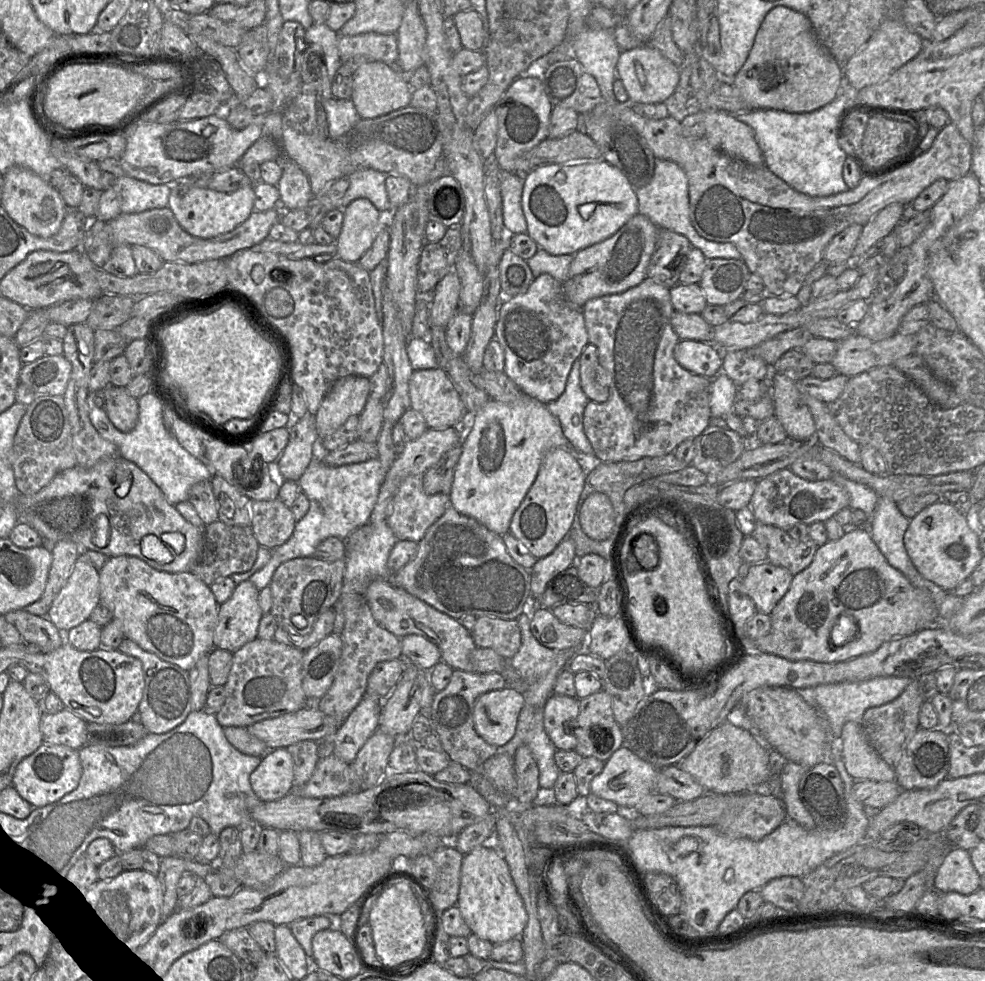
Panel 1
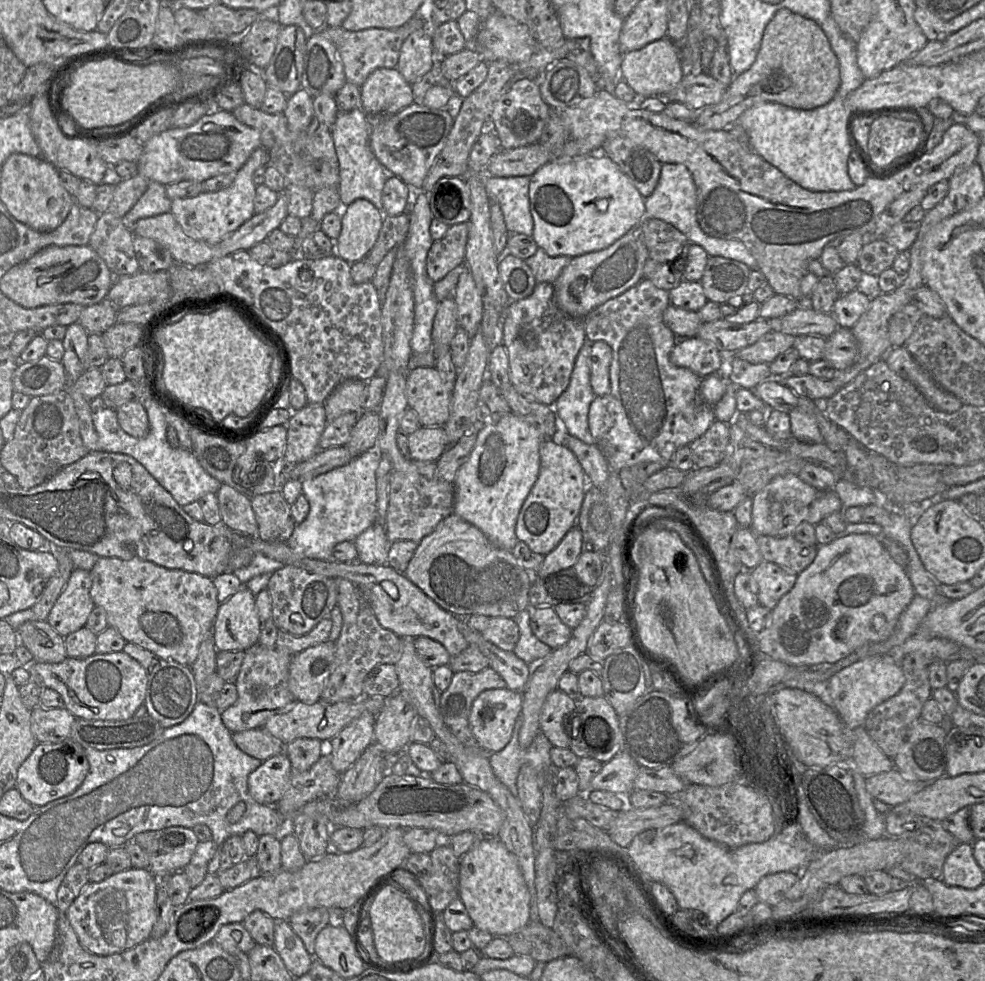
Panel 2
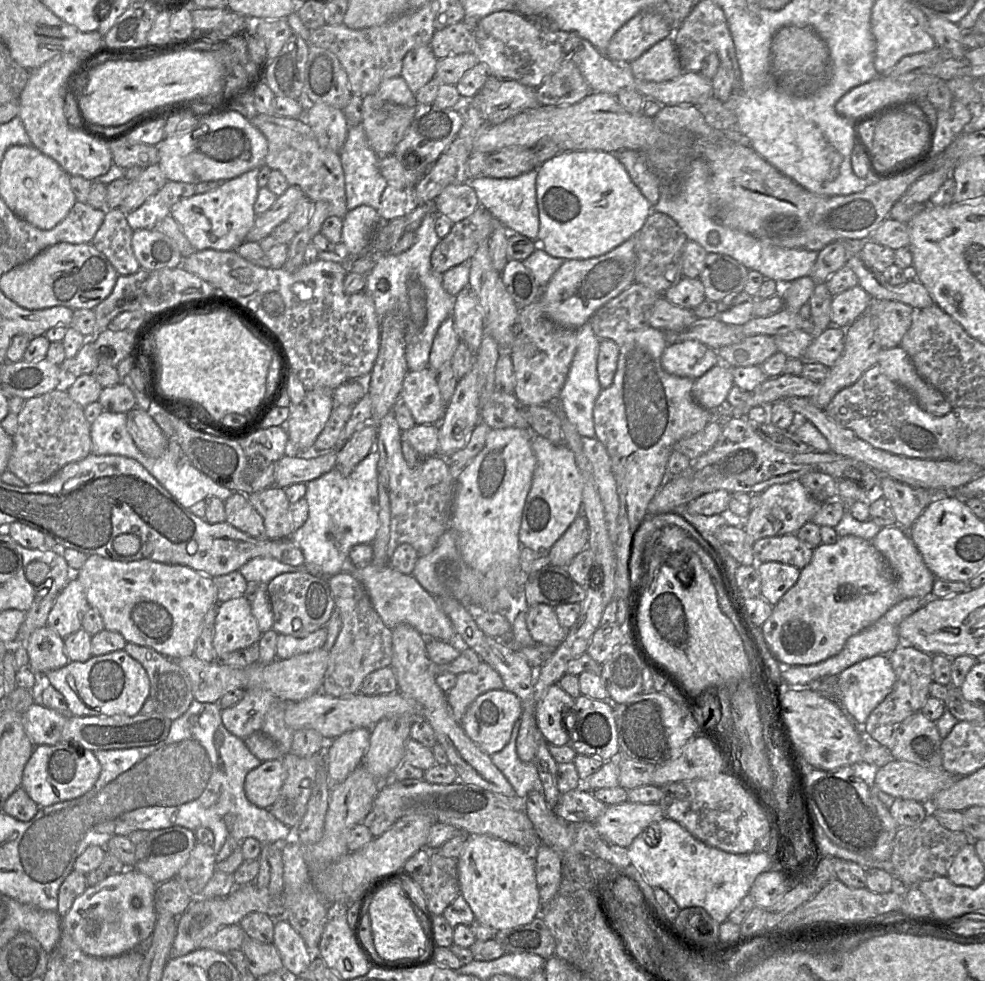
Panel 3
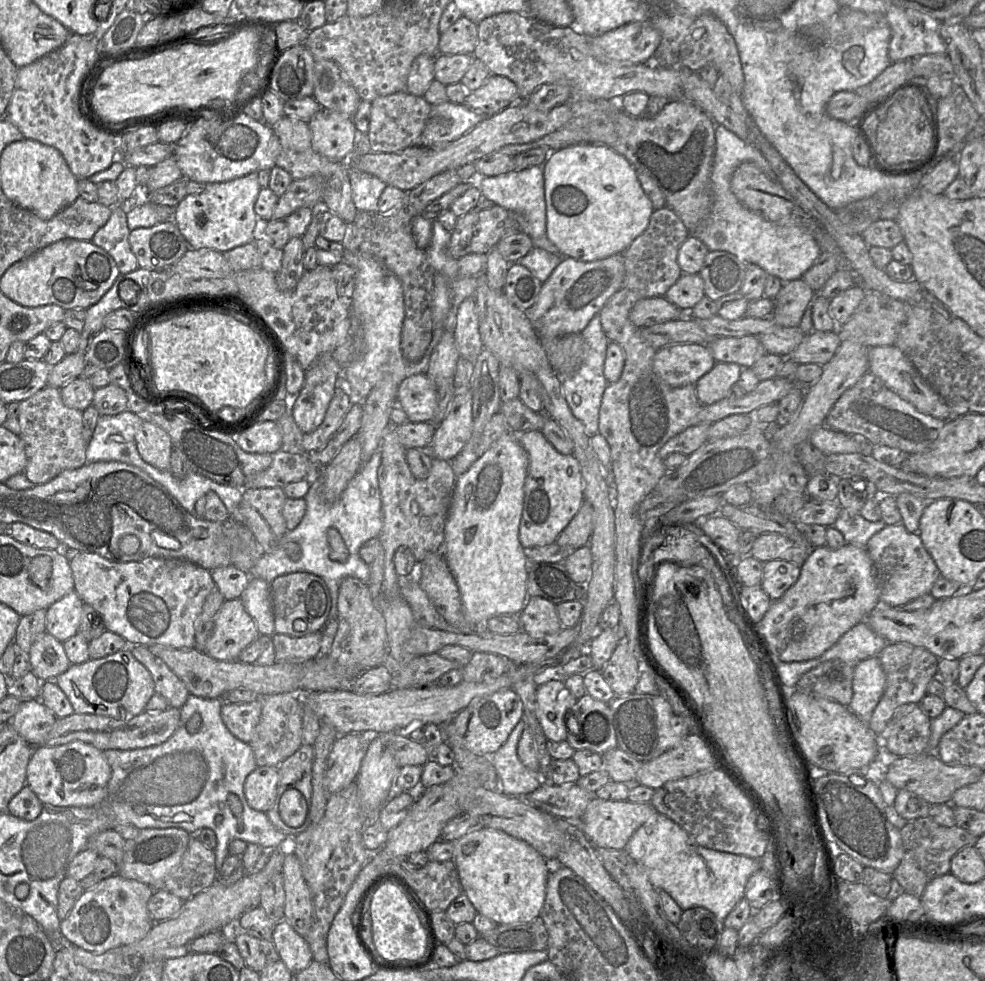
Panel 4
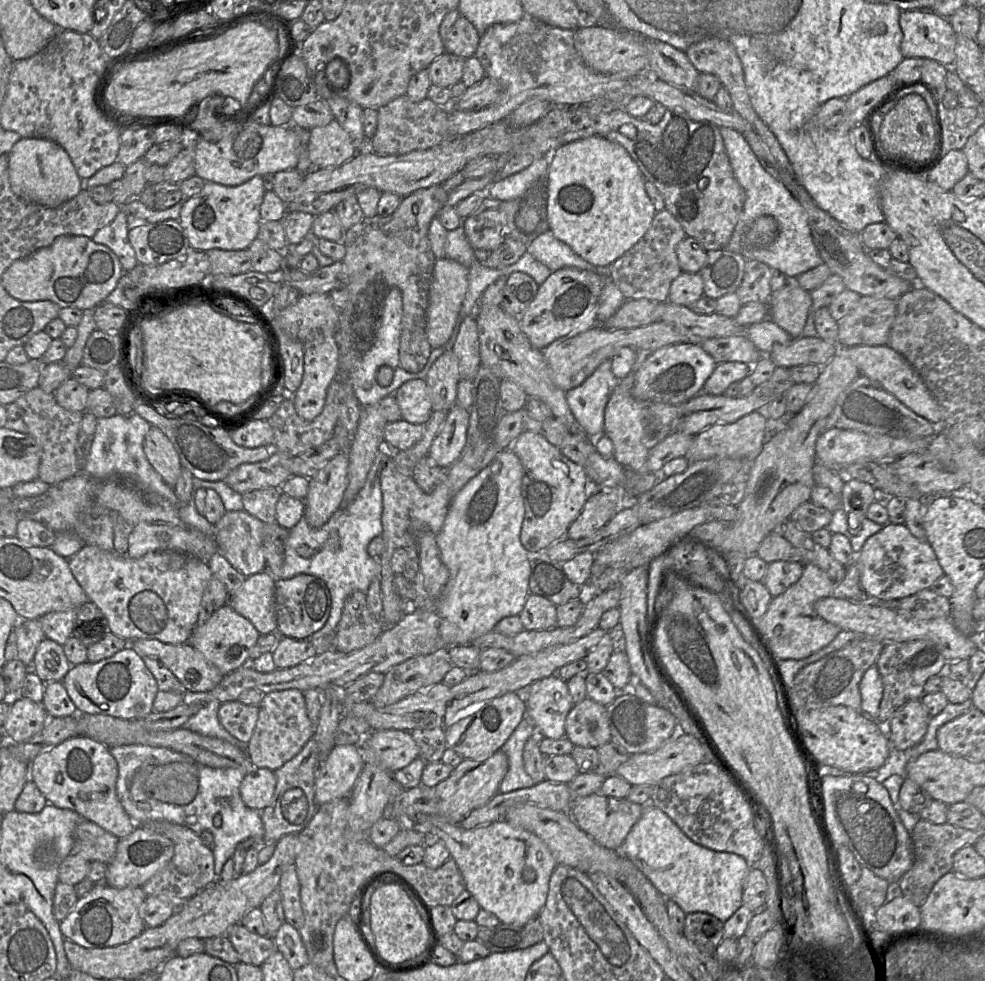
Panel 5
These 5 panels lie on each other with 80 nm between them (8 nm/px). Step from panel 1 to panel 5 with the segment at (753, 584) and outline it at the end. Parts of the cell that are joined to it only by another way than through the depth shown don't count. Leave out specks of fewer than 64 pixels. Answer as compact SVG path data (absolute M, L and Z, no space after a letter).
M776 560L767 564L762 582L772 597L780 595L795 583L801 577L804 569L804 564L801 562Z

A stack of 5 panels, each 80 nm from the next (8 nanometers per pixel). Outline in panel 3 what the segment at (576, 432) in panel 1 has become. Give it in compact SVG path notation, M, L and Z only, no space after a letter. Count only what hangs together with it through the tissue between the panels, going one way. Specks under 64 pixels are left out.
M589 322L577 329L577 348L571 362L565 383L558 397L559 406L566 418L583 437L596 438L593 422L595 400L602 388L597 374L597 356L600 340L593 332Z

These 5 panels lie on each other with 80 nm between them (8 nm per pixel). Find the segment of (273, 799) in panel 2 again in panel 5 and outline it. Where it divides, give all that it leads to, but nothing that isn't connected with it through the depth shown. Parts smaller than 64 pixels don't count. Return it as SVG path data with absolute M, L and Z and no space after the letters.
M253 768L240 784L244 804L255 811L263 811L270 805L276 787L274 771L268 768Z

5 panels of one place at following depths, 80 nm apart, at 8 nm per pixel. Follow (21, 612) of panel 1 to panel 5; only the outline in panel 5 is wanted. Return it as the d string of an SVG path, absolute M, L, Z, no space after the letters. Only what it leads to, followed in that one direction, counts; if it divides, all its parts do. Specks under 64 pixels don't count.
M45 637L37 647L31 670L43 682L52 682L62 681L70 667L63 646Z

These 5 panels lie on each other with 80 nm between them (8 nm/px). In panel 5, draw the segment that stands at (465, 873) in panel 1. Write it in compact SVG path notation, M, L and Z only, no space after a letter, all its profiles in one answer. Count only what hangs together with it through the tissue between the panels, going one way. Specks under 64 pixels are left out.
M502 820L472 830L463 829L458 824L435 824L429 830L429 836L446 846L463 877L465 890L471 893L481 909L495 914L505 924L524 924L538 917L557 863L546 844L535 834Z

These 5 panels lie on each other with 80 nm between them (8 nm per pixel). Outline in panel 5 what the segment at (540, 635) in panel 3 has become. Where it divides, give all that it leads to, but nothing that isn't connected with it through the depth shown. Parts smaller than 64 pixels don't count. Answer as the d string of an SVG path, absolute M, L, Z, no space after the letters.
M529 593L519 614L525 630L550 630L557 627L556 605L543 596Z

